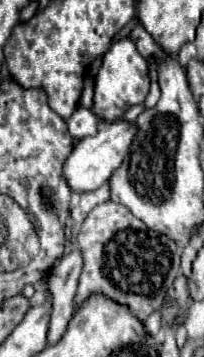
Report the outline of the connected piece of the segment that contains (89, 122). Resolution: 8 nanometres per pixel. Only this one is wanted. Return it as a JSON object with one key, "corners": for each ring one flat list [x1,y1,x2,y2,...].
{"corners":[[77,107,73,111,73,115,69,117,67,125,69,125,69,133,77,139,83,139,83,137,97,133,97,117,85,107]]}

